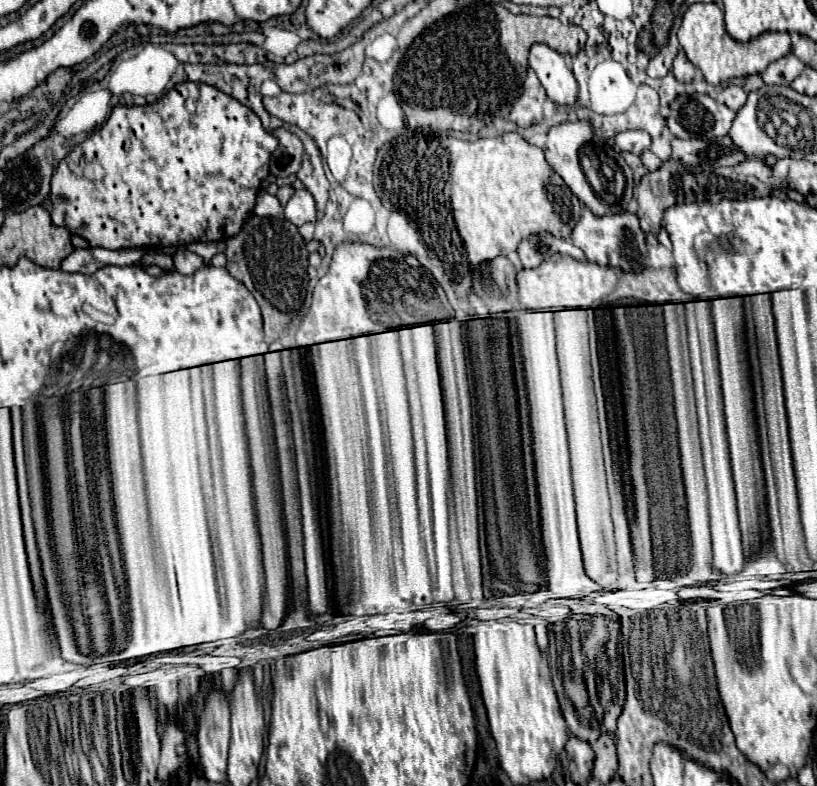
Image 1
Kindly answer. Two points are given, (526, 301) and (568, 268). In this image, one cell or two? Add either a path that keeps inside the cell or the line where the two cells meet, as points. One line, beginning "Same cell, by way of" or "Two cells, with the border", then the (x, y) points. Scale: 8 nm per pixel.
Same cell, by way of (549, 286)

